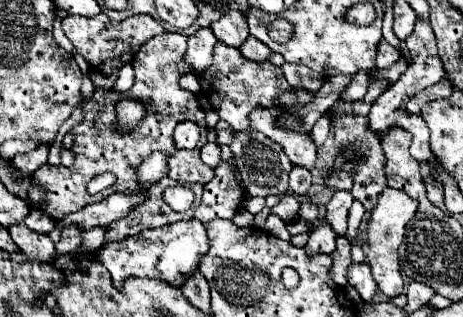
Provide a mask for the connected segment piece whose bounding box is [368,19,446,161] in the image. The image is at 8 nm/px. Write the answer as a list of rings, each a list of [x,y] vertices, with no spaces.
[[[418,19],[416,27],[414,27],[414,33],[406,39],[406,47],[408,47],[408,53],[410,53],[410,65],[408,65],[408,69],[400,75],[400,79],[398,79],[392,87],[388,87],[388,89],[378,97],[378,101],[376,101],[376,103],[372,105],[372,109],[370,109],[368,119],[370,119],[370,129],[372,129],[372,131],[374,131],[374,129],[384,131],[384,129],[388,129],[388,127],[392,127],[392,125],[398,125],[398,127],[410,131],[410,133],[412,133],[412,145],[410,145],[412,157],[414,157],[416,161],[428,161],[428,159],[432,157],[430,143],[428,143],[430,131],[426,131],[426,123],[422,123],[422,117],[412,115],[412,113],[406,111],[406,103],[408,103],[408,99],[410,99],[412,95],[416,95],[418,91],[422,91],[422,89],[426,89],[426,87],[438,83],[438,81],[446,75],[446,71],[444,71],[444,67],[442,67],[442,61],[438,59],[438,51],[436,51],[436,43],[434,43],[434,31],[432,31],[432,27],[430,27],[428,21]]]

